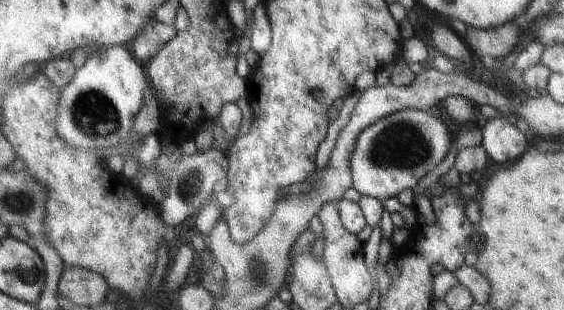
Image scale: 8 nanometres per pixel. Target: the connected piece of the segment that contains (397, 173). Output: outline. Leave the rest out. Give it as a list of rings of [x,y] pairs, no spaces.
[[[409,108],[380,119],[360,134],[351,157],[353,187],[362,197],[386,201],[404,189],[416,190],[422,177],[436,169],[450,153],[452,135],[444,121],[430,112]]]

